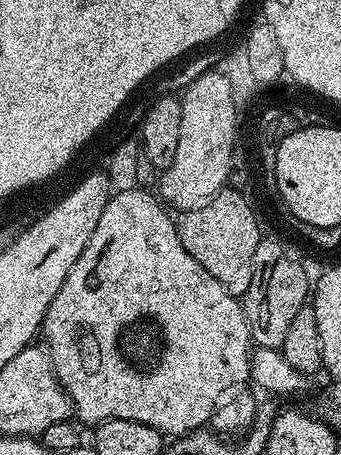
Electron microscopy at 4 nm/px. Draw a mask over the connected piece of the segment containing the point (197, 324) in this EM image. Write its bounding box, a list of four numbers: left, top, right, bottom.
[41,190,253,437]

